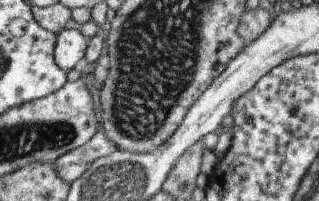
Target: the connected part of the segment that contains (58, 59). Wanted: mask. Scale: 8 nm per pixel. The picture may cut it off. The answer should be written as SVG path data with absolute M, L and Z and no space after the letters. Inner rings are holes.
M63 29L56 34L54 63L63 72L68 73L84 57L87 45L87 39L79 30Z

